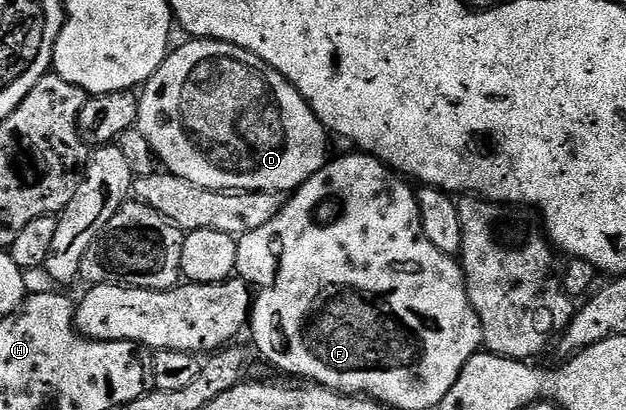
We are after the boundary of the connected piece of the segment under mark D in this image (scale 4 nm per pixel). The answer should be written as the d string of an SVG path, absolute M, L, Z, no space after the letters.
M187 39L180 49L168 52L138 98L137 128L144 133L162 168L197 187L287 195L317 175L329 160L328 130L307 106L307 100L269 63L233 43Z

